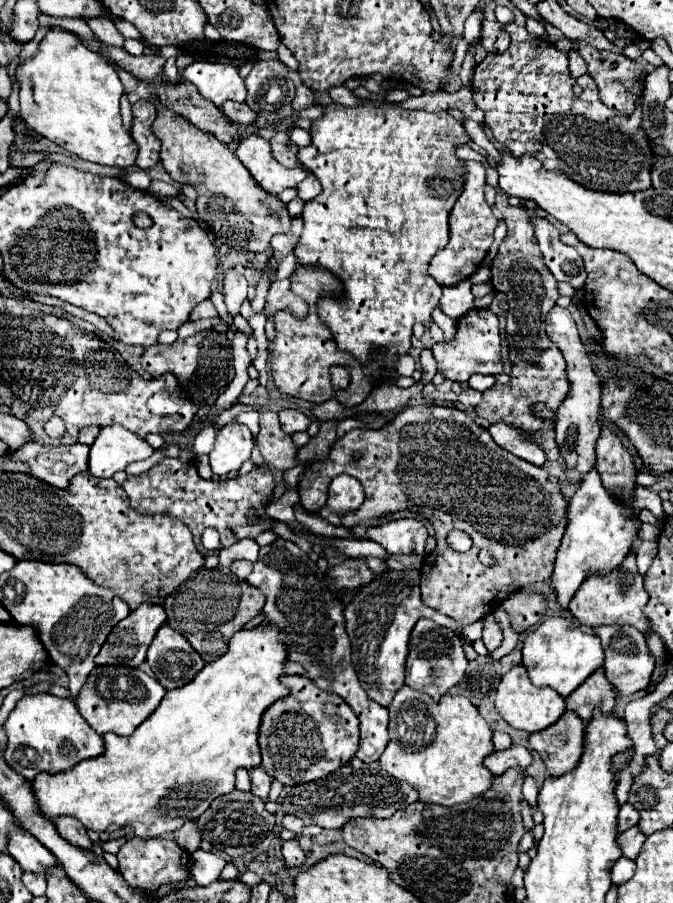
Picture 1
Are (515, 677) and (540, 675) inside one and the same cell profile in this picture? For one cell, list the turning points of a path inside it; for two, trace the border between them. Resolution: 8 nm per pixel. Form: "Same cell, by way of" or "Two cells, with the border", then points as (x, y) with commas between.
Two cells, with the border (521, 665), (528, 671), (528, 676), (534, 683), (534, 686), (539, 686), (540, 688), (550, 687), (565, 699)

